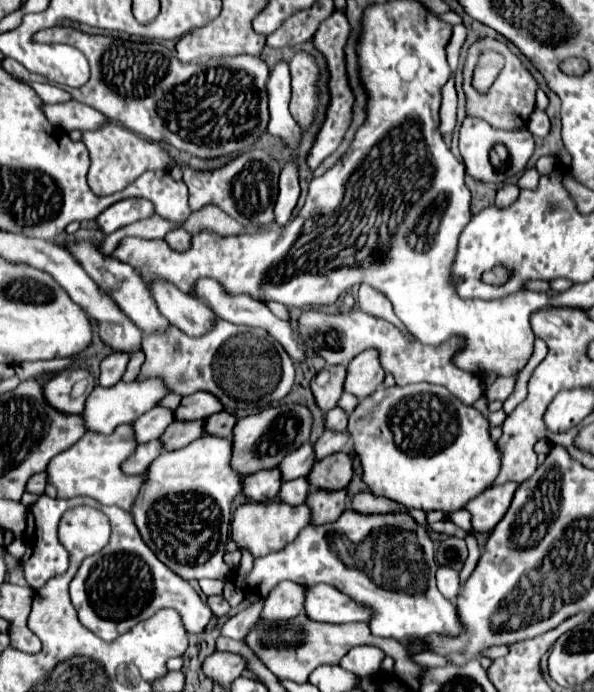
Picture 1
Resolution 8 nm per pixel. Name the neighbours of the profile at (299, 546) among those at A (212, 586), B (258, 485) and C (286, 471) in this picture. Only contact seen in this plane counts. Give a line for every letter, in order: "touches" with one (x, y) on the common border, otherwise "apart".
A: apart
B: apart
C: apart

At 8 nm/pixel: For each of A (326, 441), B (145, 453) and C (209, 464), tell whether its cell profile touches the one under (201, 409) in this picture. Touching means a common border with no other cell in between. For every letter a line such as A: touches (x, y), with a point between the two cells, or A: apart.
A: apart
B: apart
C: apart

